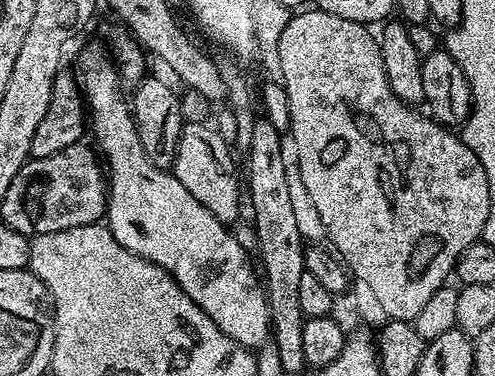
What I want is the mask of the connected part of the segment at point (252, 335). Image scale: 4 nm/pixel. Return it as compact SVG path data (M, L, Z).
M86 49L82 53L82 69L81 90L92 127L94 123L94 137L99 145L97 148L108 170L104 221L116 243L169 271L174 282L203 309L216 323L216 327L220 327L220 331L224 331L224 335L248 350L257 350L268 341L272 333L269 299L259 274L254 274L254 265L245 247L230 234L231 230L220 219L216 219L216 215L212 215L212 211L208 211L208 207L204 207L204 203L196 203L196 199L185 189L184 183L174 177L173 172L161 169L148 159L134 126L131 106L122 102L122 93L118 90L120 78L113 60L107 54L105 57L98 49Z

